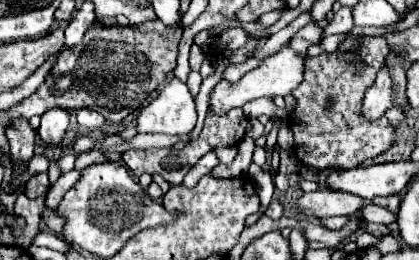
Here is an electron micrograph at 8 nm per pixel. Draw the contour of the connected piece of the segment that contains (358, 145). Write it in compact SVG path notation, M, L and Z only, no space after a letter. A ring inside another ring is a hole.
M374 36L368 38L358 52L320 54L306 60L304 80L298 88L292 90L296 108L290 114L290 130L294 134L292 154L302 164L318 166L316 170L326 170L328 166L354 168L360 166L364 160L380 156L394 144L396 132L386 116L368 122L360 114L364 92L368 86L372 86L376 72L384 66L386 56L386 40ZM328 100L332 102L330 108L326 108Z

